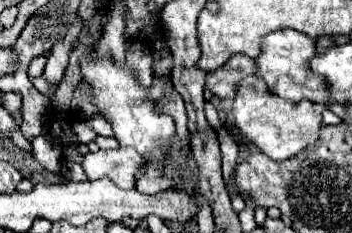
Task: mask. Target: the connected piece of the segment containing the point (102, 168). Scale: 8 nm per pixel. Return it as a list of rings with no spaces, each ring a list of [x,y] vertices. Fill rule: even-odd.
[[[132,147],[108,149],[88,153],[82,163],[88,179],[112,179],[122,189],[134,189],[138,173],[146,169],[146,159],[138,155]]]

